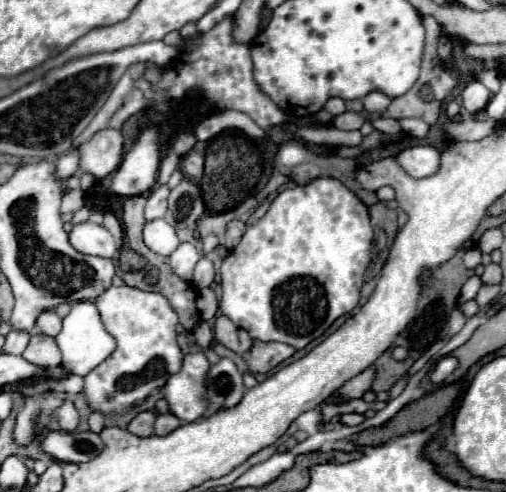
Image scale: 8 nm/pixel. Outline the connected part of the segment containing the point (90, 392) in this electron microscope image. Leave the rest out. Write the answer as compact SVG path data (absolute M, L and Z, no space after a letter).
M112 286L94 300L106 330L116 338L116 350L92 372L84 376L84 394L92 410L102 414L122 414L142 404L148 394L166 384L166 376L180 372L184 354L177 341L176 313L169 301L156 292L130 286Z

